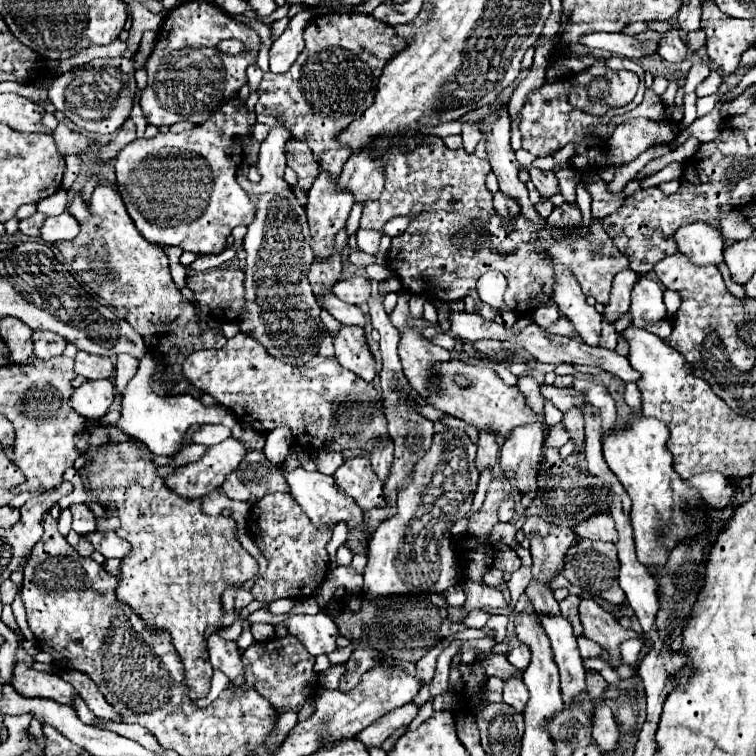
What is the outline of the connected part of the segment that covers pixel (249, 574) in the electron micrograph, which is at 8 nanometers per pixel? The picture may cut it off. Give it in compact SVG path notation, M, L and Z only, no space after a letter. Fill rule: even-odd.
M96 425L88 439L88 457L84 465L84 473L90 485L90 493L96 501L108 509L116 507L120 515L120 529L116 531L122 539L132 545L130 557L126 557L120 565L120 585L116 589L118 599L126 605L132 605L136 613L158 629L166 629L172 633L172 643L180 653L180 659L186 669L186 685L190 687L190 697L200 699L210 691L212 665L208 661L206 639L210 633L222 627L222 605L220 595L230 585L240 585L246 579L252 579L258 573L258 561L240 545L236 537L236 521L226 515L206 515L202 507L202 497L184 499L164 485L164 477L160 477L158 465L152 461L152 451L146 449L144 443L128 437L122 429L114 425Z

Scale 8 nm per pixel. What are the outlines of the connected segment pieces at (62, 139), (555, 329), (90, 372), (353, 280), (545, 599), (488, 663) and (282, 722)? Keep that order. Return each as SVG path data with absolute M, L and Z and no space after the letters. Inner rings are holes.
M58 125L56 131L54 131L54 143L56 143L58 151L62 153L62 157L66 157L70 153L76 153L76 155L84 153L90 147L92 141L94 139L88 139L88 137L80 135L80 133L74 133L64 125Z
M559 318L554 325L546 328L545 330L551 334L558 334L571 338L574 337L576 341L580 341L580 343L583 342L582 338L577 334L572 323L567 319Z
M78 351L74 369L78 375L88 379L110 379L114 375L114 363L110 357L100 357L84 351Z
M350 275L332 287L334 295L350 305L362 305L370 297L370 281L362 275Z
M536 579L530 581L530 585L526 587L526 595L532 601L536 613L552 613L552 615L560 615L560 607L558 601L552 595L552 589L546 585L538 585Z
M488 655L486 659L478 659L478 665L486 671L488 677L498 677L498 679L508 679L510 675L516 673L516 669L512 669L512 665L506 661L504 655Z
M284 711L278 715L278 721L276 721L276 733L266 741L268 747L274 747L276 743L282 743L286 733L298 723L298 713L296 711Z

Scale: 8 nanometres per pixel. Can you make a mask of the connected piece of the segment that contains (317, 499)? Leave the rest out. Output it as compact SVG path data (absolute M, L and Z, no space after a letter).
M284 463L278 465L278 469L282 471L282 475L286 477L288 485L290 485L290 495L296 499L296 503L304 509L304 513L310 517L310 521L314 525L332 525L332 523L338 523L338 521L346 521L348 529L350 529L350 535L348 535L348 541L346 541L346 547L352 551L352 553L366 553L366 531L364 531L364 525L362 525L362 517L364 513L360 511L360 507L352 501L350 495L342 493L340 487L334 483L334 477L328 477L328 475L322 475L322 473L310 473L306 471L304 467L296 467L296 469L286 469Z

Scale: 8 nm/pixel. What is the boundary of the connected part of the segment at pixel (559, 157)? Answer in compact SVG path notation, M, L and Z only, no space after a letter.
M569 143L565 147L560 149L557 152L557 154L553 156L556 161L556 165L553 171L557 172L557 171L564 169L568 165L568 161L570 157L574 154L574 152L575 152L575 148L572 143Z

